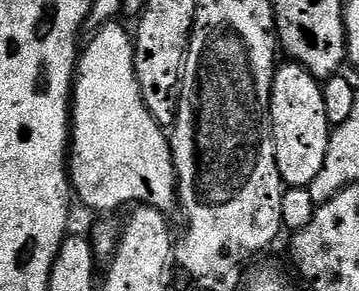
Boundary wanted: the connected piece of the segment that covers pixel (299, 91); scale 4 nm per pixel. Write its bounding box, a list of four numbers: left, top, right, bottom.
[271,63,332,187]

